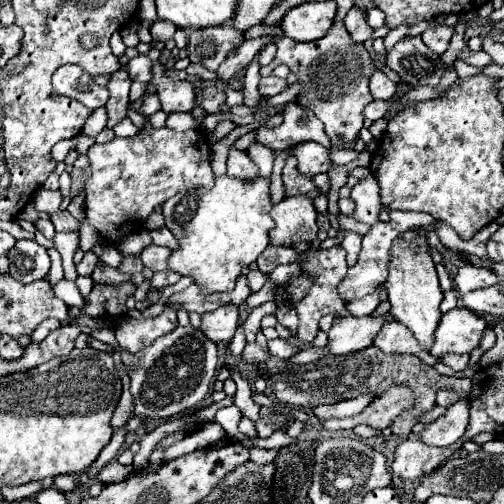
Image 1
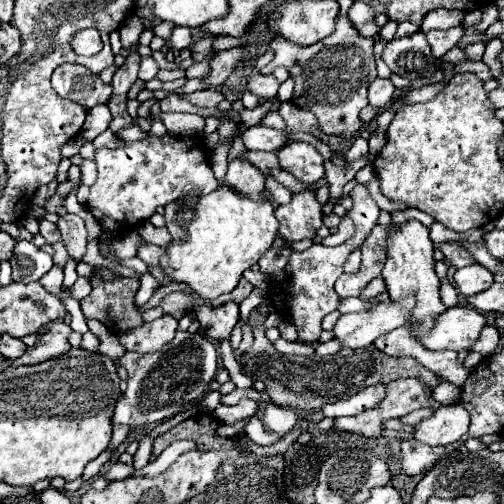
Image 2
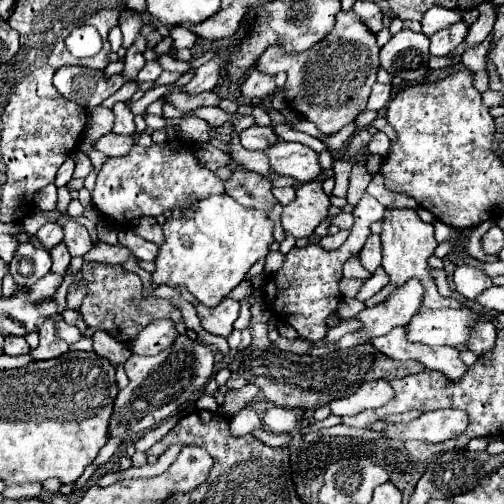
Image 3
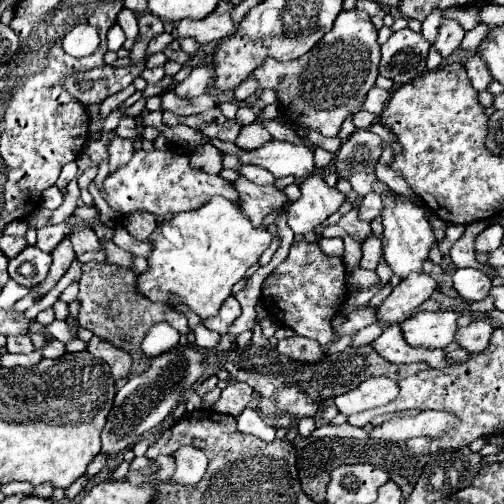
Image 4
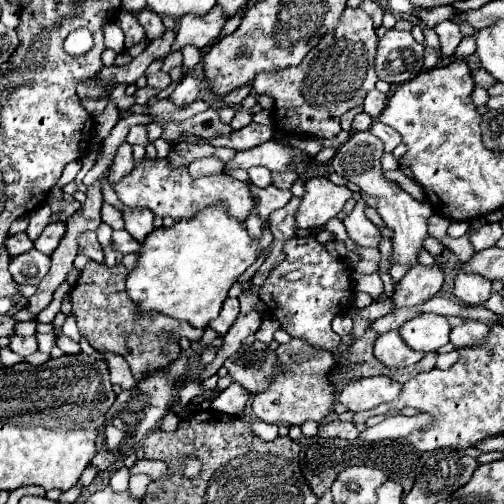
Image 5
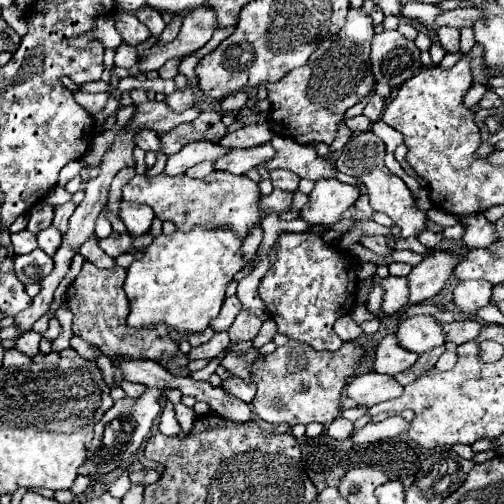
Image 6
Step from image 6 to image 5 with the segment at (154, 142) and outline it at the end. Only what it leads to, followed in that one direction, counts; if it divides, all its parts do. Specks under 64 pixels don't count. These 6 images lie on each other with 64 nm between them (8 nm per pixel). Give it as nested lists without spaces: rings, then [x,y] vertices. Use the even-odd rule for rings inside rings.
[[[132,126],[132,128],[128,130],[126,142],[130,142],[130,144],[142,144],[142,146],[146,146],[146,144],[148,144],[146,130],[140,130],[140,126]]]

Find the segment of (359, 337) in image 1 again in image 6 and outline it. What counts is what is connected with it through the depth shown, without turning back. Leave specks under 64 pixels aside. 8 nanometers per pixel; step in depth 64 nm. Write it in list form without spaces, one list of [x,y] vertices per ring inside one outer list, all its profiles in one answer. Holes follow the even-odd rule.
[[[432,252],[418,266],[414,266],[412,272],[406,276],[408,288],[410,288],[408,304],[420,304],[436,296],[444,288],[452,268],[458,262],[460,258],[450,256],[446,252]]]

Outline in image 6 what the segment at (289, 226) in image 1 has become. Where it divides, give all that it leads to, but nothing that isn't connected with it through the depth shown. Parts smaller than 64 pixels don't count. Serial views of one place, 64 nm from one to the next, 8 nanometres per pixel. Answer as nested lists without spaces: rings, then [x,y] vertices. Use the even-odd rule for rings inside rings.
[[[334,178],[318,180],[308,196],[308,202],[300,210],[300,218],[308,224],[336,224],[346,208],[358,198],[358,188],[342,184]]]

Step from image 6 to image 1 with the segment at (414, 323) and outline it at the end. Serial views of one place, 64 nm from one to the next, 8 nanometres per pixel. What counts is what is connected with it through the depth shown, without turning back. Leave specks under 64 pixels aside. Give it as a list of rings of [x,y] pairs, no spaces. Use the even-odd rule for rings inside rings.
[[[454,308],[446,312],[436,328],[436,340],[430,348],[432,356],[442,356],[446,352],[462,354],[472,352],[486,330],[486,320],[468,312],[466,308]]]

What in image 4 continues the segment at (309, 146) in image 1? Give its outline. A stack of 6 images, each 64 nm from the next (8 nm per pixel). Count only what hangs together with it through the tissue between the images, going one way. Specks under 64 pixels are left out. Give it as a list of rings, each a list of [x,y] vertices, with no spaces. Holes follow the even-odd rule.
[[[270,140],[264,148],[246,152],[240,162],[256,164],[274,174],[274,178],[294,176],[304,180],[314,174],[314,152],[304,144],[290,144],[280,140]]]

